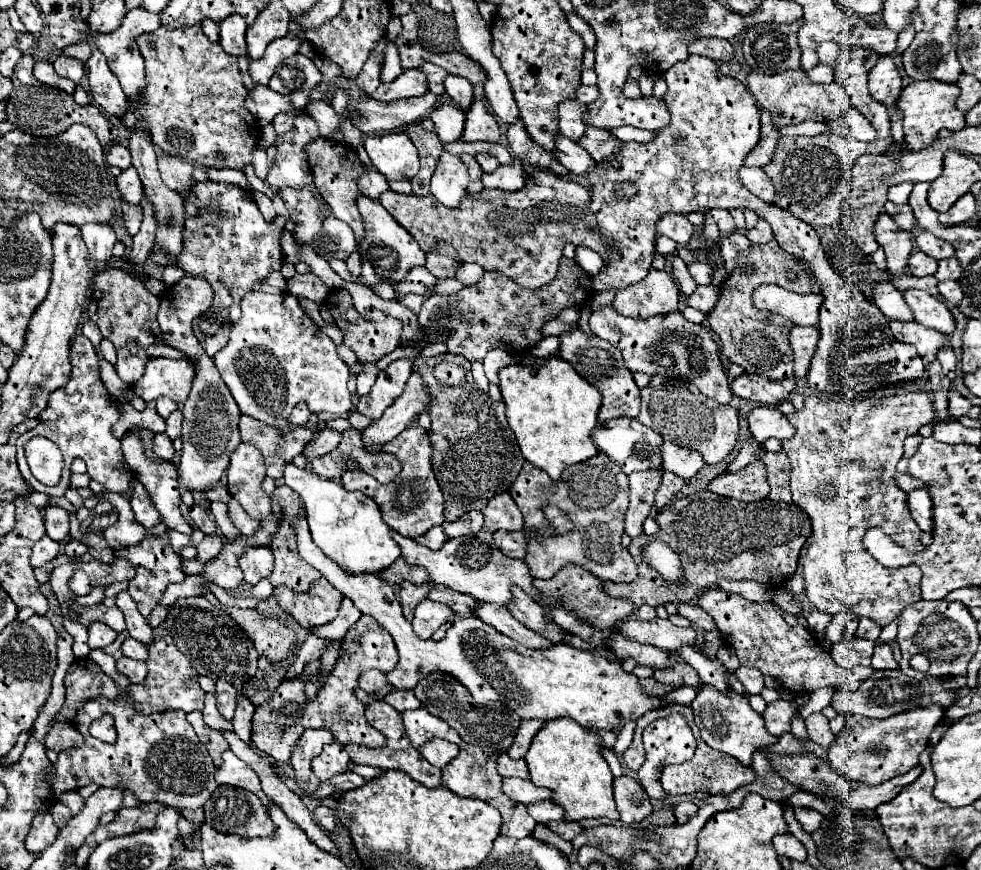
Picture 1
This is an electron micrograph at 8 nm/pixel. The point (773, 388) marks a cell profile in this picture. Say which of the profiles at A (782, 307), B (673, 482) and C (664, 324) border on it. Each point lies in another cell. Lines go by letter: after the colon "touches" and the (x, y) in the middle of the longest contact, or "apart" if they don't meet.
A: apart
B: apart
C: touches (731, 388)

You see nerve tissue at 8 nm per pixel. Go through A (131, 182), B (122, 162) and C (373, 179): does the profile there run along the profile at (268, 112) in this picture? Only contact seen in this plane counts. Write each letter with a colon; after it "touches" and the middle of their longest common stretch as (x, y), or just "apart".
A: apart
B: apart
C: apart

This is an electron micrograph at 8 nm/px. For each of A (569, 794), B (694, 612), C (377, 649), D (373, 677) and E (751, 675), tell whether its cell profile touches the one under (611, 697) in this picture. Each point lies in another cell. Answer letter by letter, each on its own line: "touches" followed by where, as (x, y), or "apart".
A: touches (574, 720)
B: apart
C: touches (388, 634)
D: touches (388, 681)
E: apart

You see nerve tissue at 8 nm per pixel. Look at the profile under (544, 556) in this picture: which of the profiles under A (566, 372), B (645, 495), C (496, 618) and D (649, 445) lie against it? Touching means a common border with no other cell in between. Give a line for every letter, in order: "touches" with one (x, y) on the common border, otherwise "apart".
A: touches (562, 471)
B: touches (628, 504)
C: apart
D: touches (613, 462)

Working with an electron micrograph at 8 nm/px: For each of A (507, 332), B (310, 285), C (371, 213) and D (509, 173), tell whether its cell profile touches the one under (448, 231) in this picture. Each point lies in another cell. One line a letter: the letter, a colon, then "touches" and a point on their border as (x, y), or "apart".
A: touches (525, 286)
B: apart
C: touches (402, 226)
D: touches (505, 191)

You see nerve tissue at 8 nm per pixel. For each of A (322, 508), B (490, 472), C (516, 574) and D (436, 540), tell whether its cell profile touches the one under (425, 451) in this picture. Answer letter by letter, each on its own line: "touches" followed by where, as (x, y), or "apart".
A: touches (372, 500)
B: touches (434, 474)
C: touches (402, 535)
D: touches (426, 531)

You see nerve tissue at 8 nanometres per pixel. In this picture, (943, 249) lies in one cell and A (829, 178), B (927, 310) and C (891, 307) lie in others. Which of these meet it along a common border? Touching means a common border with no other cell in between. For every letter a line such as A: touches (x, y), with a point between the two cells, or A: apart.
A: apart
B: apart
C: apart

